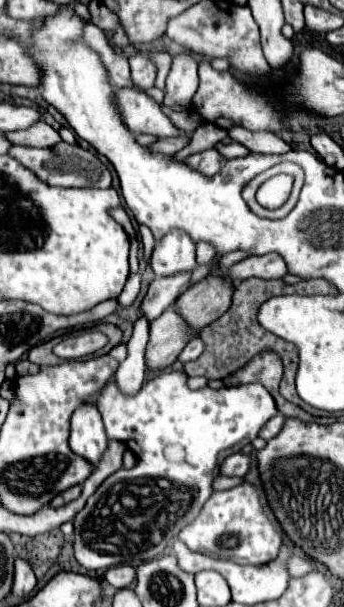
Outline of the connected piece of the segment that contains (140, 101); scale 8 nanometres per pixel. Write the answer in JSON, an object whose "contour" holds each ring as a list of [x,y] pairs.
{"contour":[[[116,90],[116,94],[120,94],[120,108],[124,110],[124,118],[132,132],[156,134],[160,138],[182,134],[172,126],[168,116],[162,114],[160,106],[148,98],[148,94],[136,90]]]}

